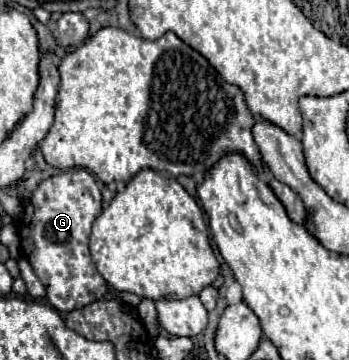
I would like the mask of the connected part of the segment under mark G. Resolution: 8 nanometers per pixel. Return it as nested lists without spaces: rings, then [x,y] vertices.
[[[85,169],[63,171],[41,181],[25,205],[23,225],[19,231],[21,247],[35,275],[45,285],[49,303],[61,313],[83,309],[89,303],[103,299],[109,291],[89,255],[91,225],[99,213],[101,191],[93,175]]]

